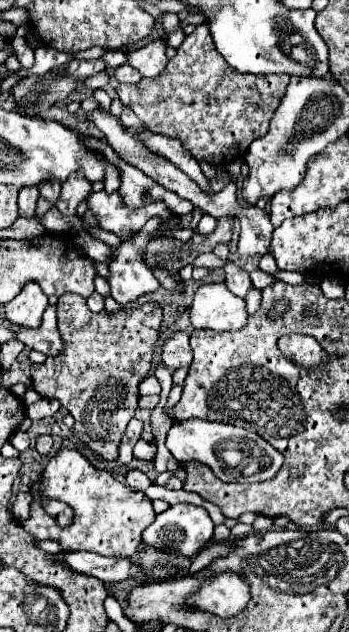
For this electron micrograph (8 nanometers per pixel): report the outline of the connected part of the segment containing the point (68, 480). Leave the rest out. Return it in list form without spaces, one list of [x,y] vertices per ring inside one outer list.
[[[61,450],[57,452],[43,472],[41,498],[53,498],[75,508],[75,520],[69,528],[59,528],[53,518],[43,510],[39,502],[31,504],[31,516],[23,522],[23,528],[35,540],[55,540],[59,542],[63,552],[87,550],[97,552],[101,556],[119,556],[131,558],[141,544],[141,532],[155,520],[155,512],[151,500],[129,486],[117,482],[113,474],[107,470],[95,468],[81,452],[77,450]]]

